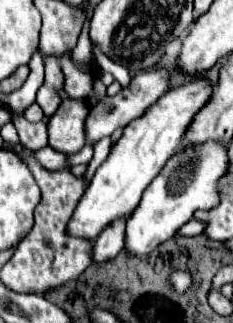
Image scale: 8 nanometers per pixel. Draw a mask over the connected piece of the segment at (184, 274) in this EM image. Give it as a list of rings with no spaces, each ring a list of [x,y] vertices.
[[[174,271],[174,273],[170,273],[168,283],[170,283],[172,291],[176,291],[178,295],[184,295],[188,291],[188,287],[192,285],[192,275],[188,271]]]

